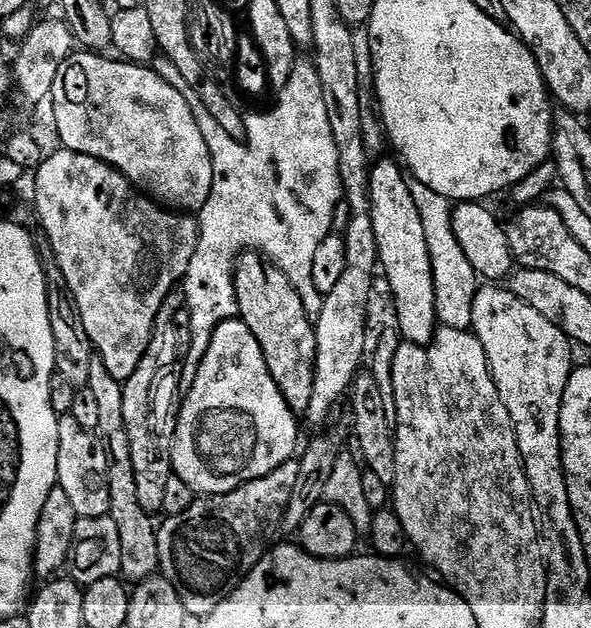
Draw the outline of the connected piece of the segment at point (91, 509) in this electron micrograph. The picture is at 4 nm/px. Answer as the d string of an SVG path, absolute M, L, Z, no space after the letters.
M71 416L61 417L58 424L58 486L66 492L66 496L70 496L77 519L110 514L108 453L99 437L93 431L82 428L82 424Z

